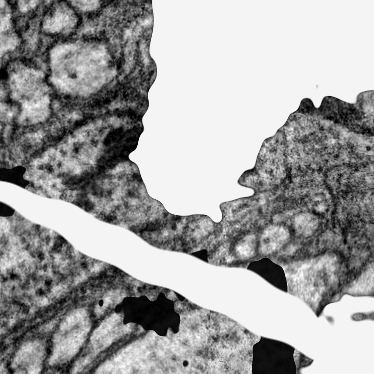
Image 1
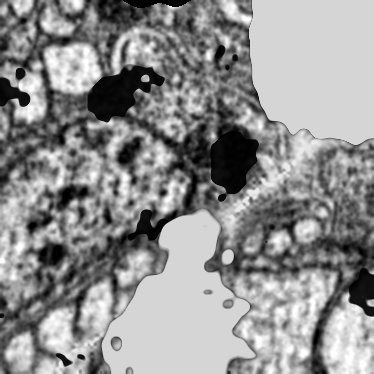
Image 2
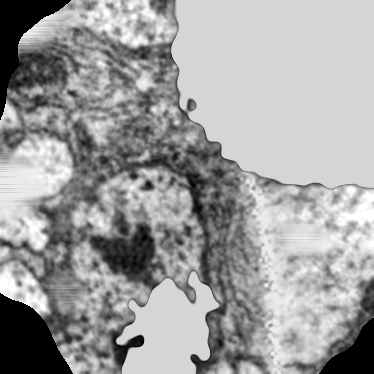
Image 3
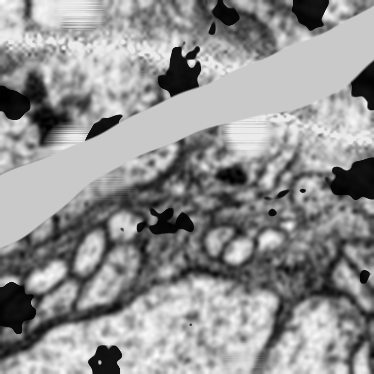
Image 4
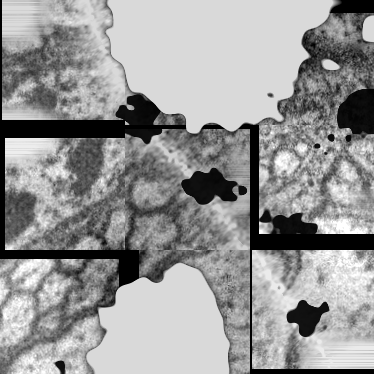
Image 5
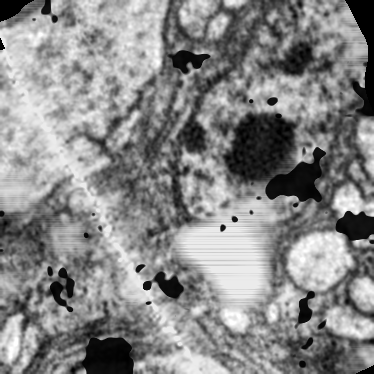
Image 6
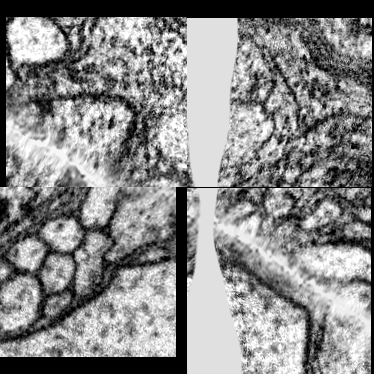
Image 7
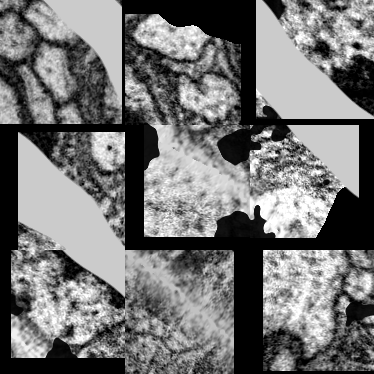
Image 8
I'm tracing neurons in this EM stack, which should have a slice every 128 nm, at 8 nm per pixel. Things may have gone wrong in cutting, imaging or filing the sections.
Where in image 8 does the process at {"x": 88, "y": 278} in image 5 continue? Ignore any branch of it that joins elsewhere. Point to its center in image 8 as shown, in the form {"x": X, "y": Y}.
{"x": 7, "y": 36}

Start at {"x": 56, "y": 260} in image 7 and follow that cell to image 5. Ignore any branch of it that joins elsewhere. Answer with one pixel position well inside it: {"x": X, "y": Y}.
{"x": 52, "y": 294}

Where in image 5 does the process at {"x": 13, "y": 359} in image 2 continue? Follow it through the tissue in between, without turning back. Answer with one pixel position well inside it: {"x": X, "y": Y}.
{"x": 26, "y": 276}

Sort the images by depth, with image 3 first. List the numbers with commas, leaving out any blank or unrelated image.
3, 6, 8, 1, 2, 4, 5, 7

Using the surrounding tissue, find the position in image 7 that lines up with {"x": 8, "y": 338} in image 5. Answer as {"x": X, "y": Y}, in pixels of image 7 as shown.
{"x": 1, "y": 337}

